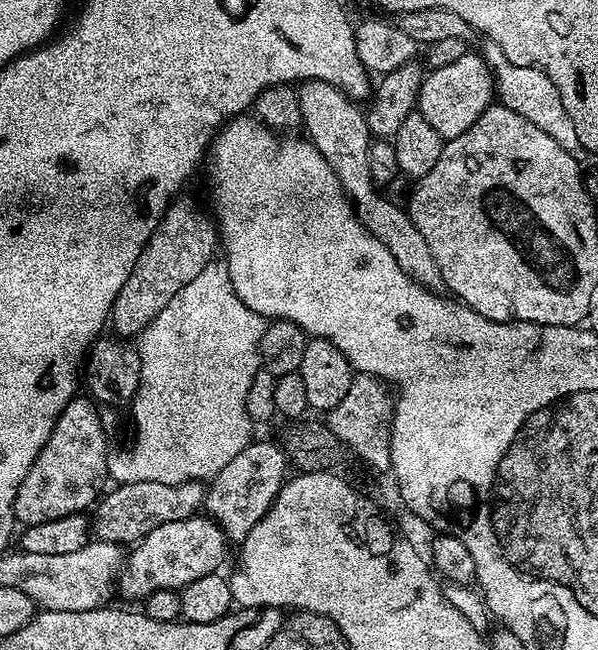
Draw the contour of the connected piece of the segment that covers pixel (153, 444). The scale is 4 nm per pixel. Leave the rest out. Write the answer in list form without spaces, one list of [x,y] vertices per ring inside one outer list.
[[[213,258],[206,266],[202,266],[202,274],[198,274],[198,278],[192,279],[191,282],[186,282],[186,286],[182,286],[182,290],[178,290],[178,294],[174,294],[174,298],[166,302],[166,306],[162,306],[162,314],[155,316],[138,337],[140,385],[135,398],[130,402],[132,420],[136,423],[136,441],[133,442],[128,456],[113,455],[108,461],[109,477],[116,484],[129,484],[130,482],[185,484],[191,480],[208,482],[218,474],[218,470],[222,470],[222,466],[226,466],[226,462],[232,461],[237,454],[242,454],[244,447],[253,439],[254,421],[246,414],[246,390],[250,390],[250,382],[254,382],[254,374],[262,368],[260,343],[263,340],[265,323],[265,317],[250,310],[250,306],[246,306],[242,298],[238,298],[228,273],[227,263],[220,258]]]

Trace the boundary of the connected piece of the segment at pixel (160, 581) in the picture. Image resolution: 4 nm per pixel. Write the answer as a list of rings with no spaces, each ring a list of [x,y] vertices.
[[[197,514],[185,520],[166,522],[162,526],[154,526],[150,534],[131,545],[129,554],[123,561],[118,577],[118,592],[130,599],[139,601],[160,588],[182,590],[190,582],[198,582],[198,578],[206,578],[206,574],[217,571],[230,551],[228,539],[214,520],[207,515]]]

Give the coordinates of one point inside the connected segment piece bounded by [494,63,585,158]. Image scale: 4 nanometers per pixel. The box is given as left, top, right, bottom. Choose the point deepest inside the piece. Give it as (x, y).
(527, 90)

